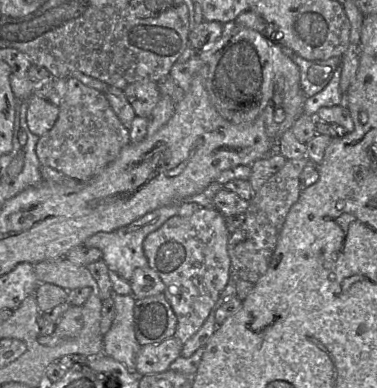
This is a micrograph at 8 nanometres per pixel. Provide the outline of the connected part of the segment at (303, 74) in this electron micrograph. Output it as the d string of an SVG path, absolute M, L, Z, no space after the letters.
M280 46L298 66L301 88L307 97L312 97L322 91L330 82L336 69L342 64L342 56L332 57L328 60L307 60L297 55L293 50Z

